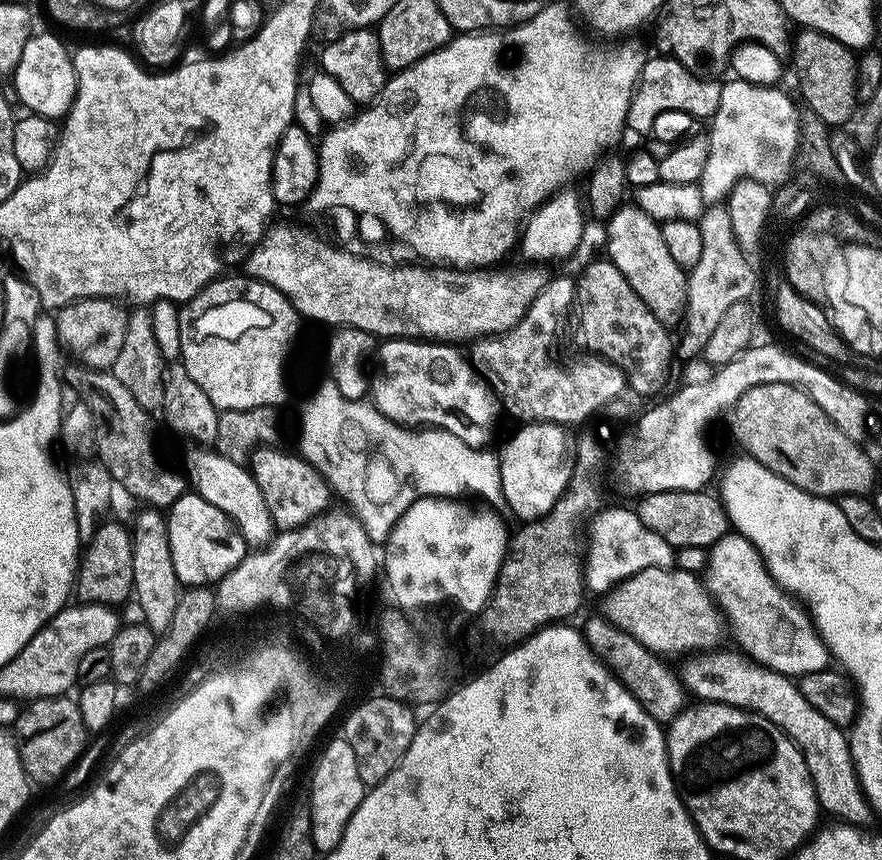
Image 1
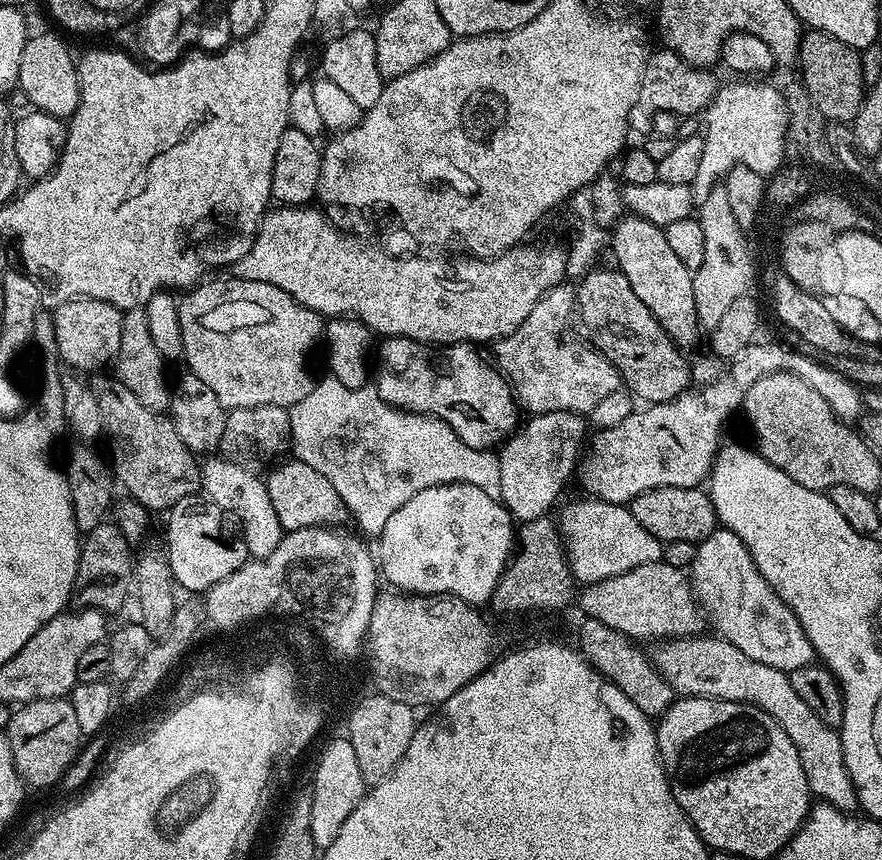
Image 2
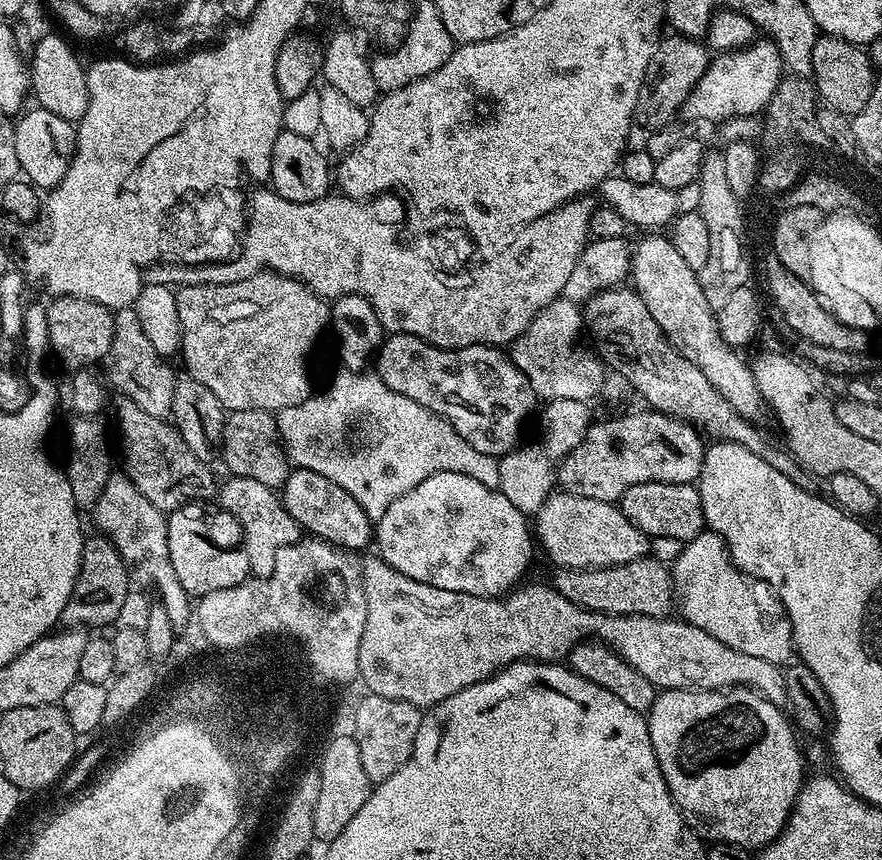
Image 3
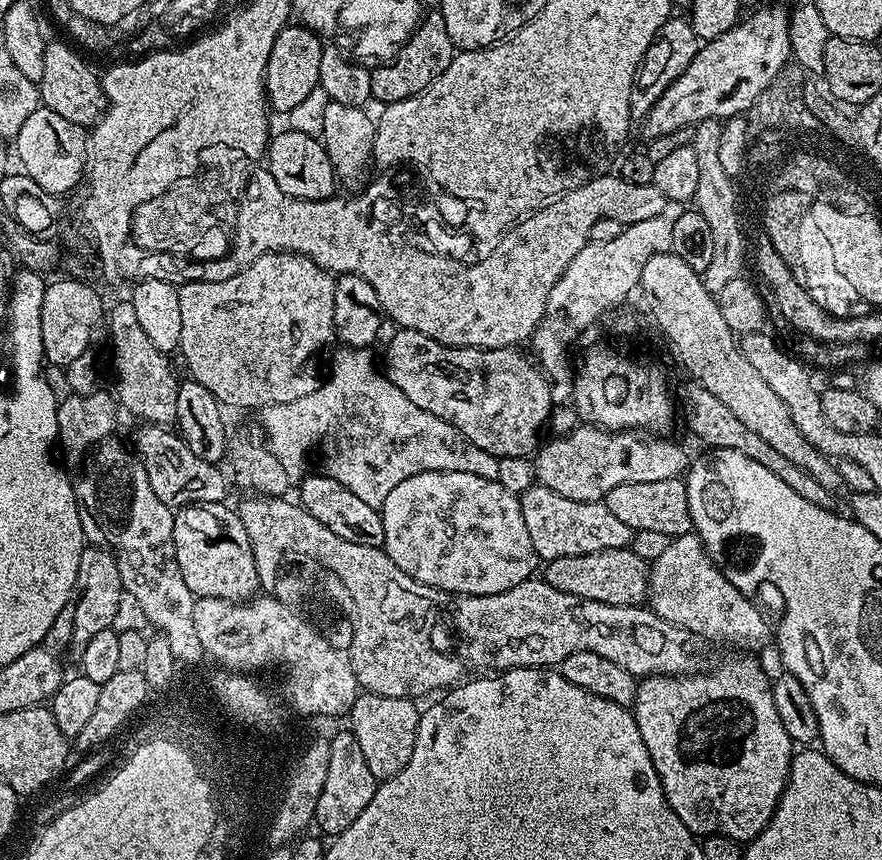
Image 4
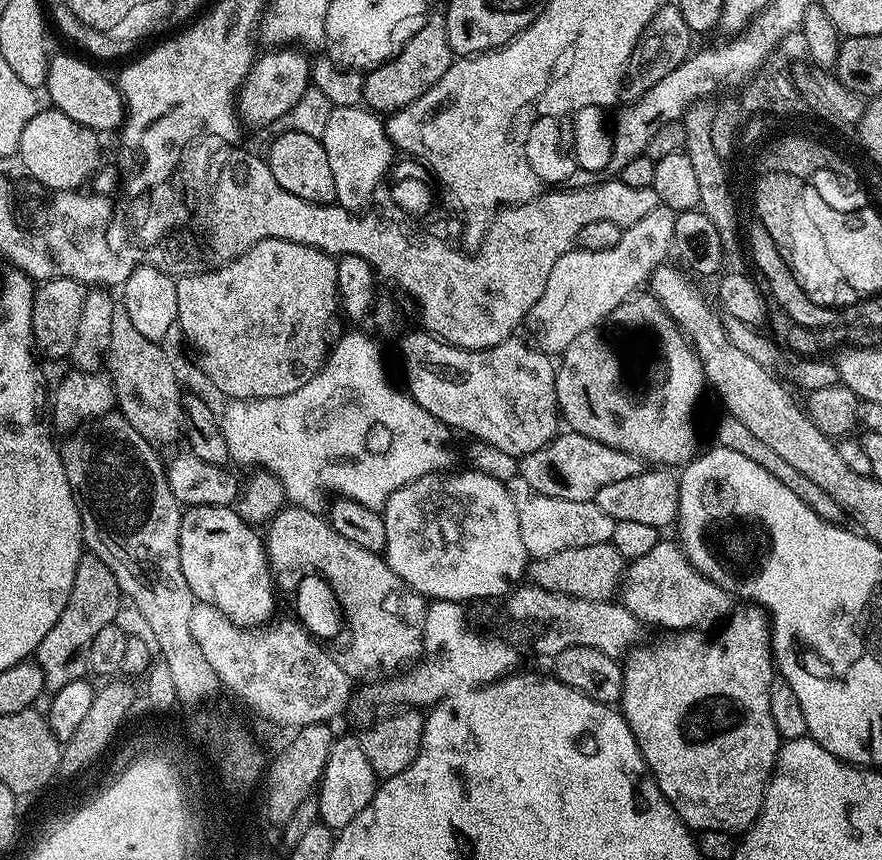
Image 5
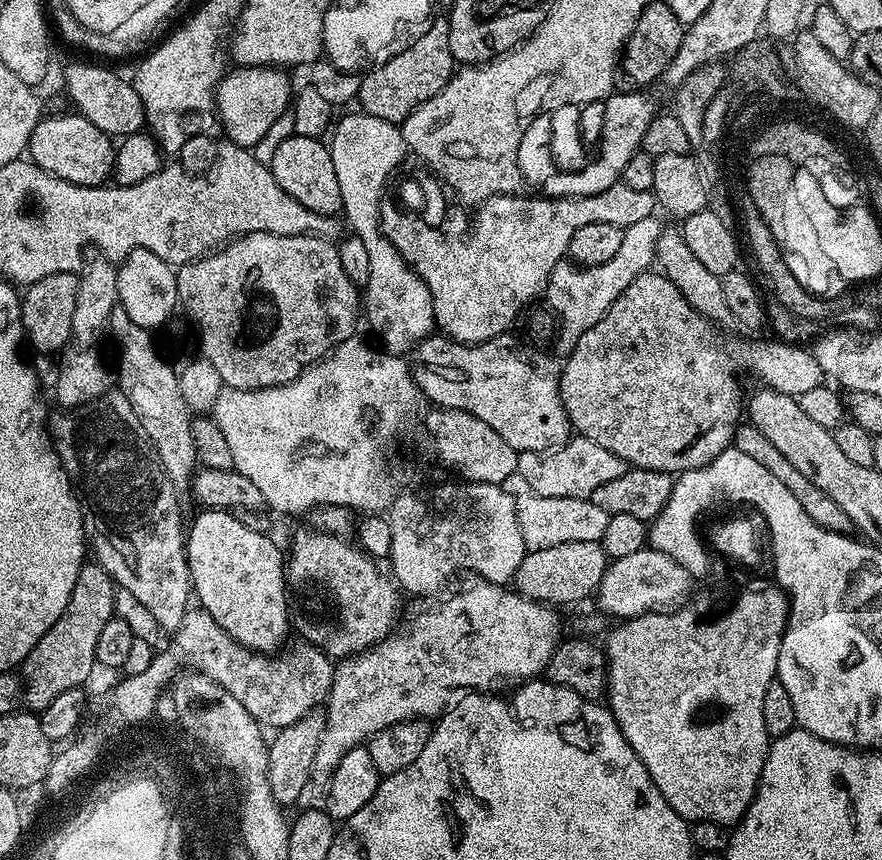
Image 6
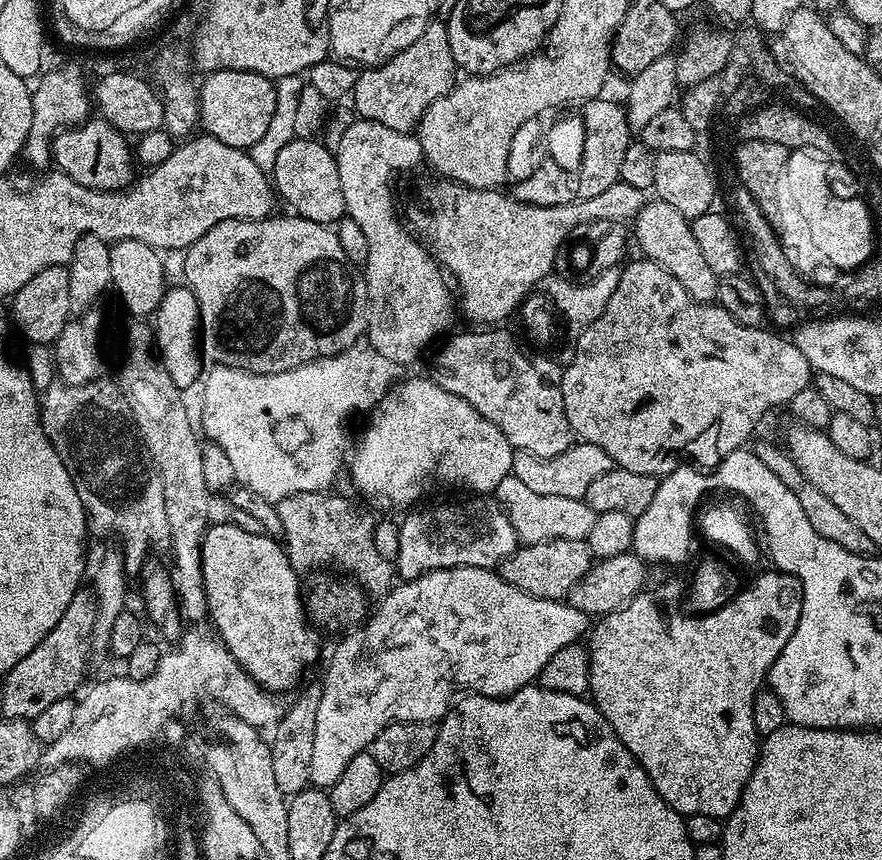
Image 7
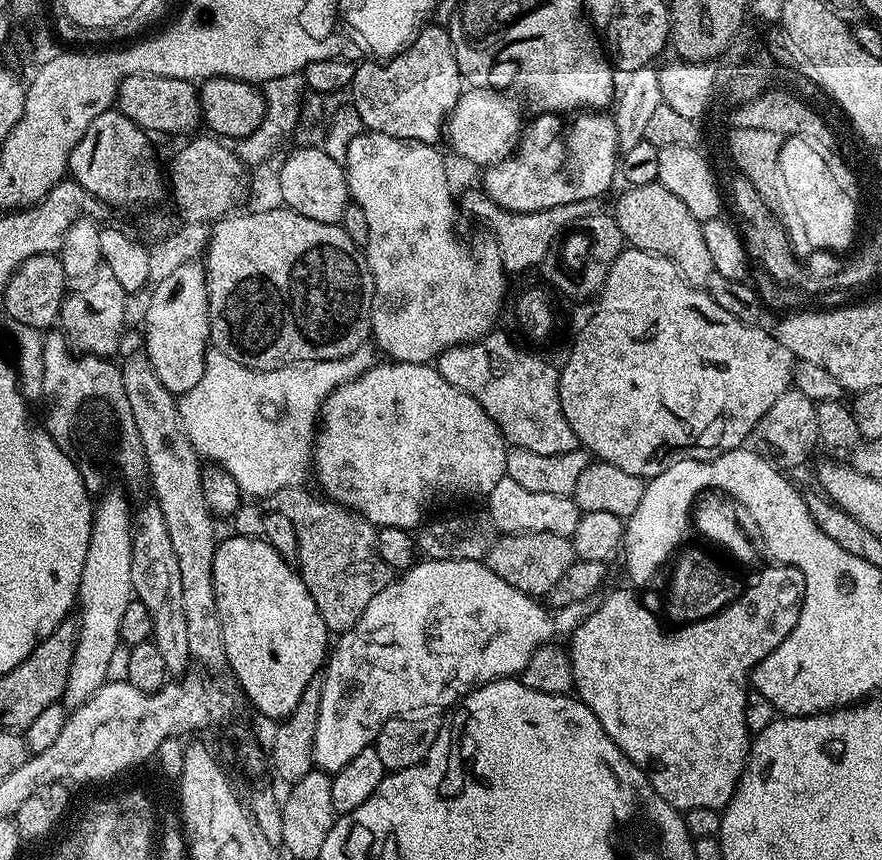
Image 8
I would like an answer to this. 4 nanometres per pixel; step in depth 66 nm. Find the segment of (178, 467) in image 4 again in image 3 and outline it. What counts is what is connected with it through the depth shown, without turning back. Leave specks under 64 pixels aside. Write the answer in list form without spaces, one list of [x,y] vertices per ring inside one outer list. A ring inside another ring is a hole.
[[[128,397],[118,399],[116,418],[126,466],[124,470],[135,488],[166,514],[183,508],[189,502],[213,499],[218,492],[218,480],[215,480],[207,461],[198,458],[183,441],[176,426],[165,417],[147,414]]]

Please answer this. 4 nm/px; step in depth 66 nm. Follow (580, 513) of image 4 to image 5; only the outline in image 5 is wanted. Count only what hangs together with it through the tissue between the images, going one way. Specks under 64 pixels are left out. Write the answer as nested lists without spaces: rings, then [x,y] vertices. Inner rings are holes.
[[[518,474],[510,481],[510,491],[514,510],[518,510],[518,530],[522,530],[522,542],[532,560],[550,558],[558,550],[570,550],[582,546],[598,546],[611,541],[616,521],[598,510],[591,500],[586,502],[566,502],[566,498],[550,498],[550,494],[538,494],[530,482]]]

